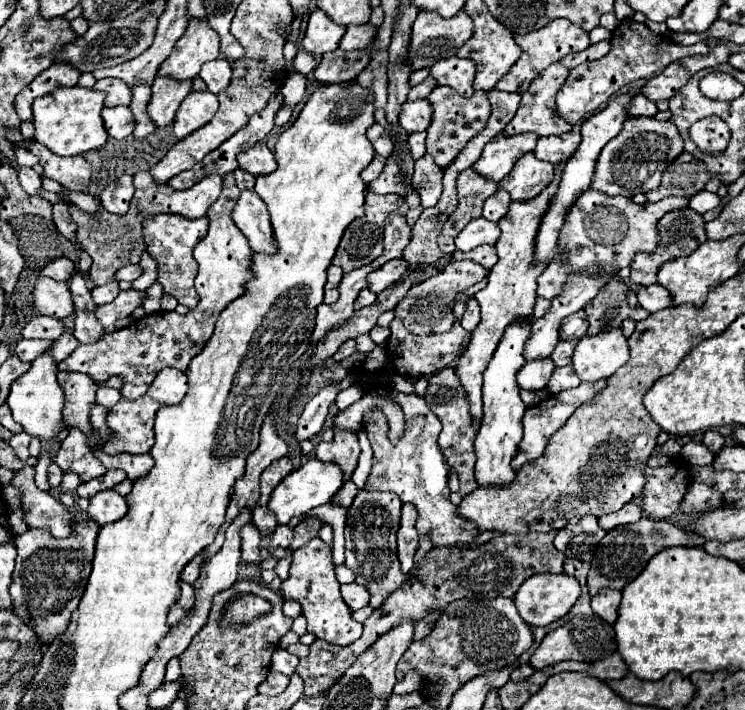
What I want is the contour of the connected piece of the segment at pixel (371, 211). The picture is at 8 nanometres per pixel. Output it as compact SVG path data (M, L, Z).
M368 193L366 195L366 215L362 219L352 221L350 227L344 231L342 241L340 241L338 249L336 249L336 255L334 255L332 263L342 267L344 273L350 273L350 271L354 271L358 267L364 267L364 265L372 263L382 253L384 219L392 211L406 211L406 201L400 195L374 195L374 193Z

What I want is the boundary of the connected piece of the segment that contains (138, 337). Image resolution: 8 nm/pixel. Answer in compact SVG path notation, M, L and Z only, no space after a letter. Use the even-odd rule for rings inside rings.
M232 173L224 175L222 193L216 199L216 203L208 209L210 229L206 237L194 247L194 259L198 261L196 291L200 295L200 303L194 309L190 309L190 313L180 315L176 311L172 313L158 311L142 319L136 319L128 327L116 333L104 335L94 345L78 345L78 349L68 359L64 359L58 365L58 369L86 373L96 383L108 381L110 377L118 375L122 377L120 393L124 399L130 399L130 401L136 397L142 397L148 391L148 385L152 385L160 369L176 367L180 371L186 371L192 357L196 357L204 349L206 341L212 337L220 311L224 311L228 303L244 295L246 283L254 279L250 271L252 249L230 217L238 201L238 195L240 195L240 189L236 187L234 175Z

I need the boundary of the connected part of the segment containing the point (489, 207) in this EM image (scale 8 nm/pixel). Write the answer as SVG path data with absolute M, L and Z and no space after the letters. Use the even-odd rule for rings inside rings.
M500 187L492 197L486 199L486 203L484 203L484 217L488 221L500 221L508 213L510 201L512 199L508 197L508 193Z

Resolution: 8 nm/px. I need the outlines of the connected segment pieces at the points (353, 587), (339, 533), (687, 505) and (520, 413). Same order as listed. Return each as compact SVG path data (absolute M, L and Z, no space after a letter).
M348 583L348 585L342 585L342 597L346 601L346 605L352 609L352 611L358 611L362 607L368 605L370 601L370 593L358 585L358 583Z
M332 501L328 505L322 505L320 509L312 509L312 517L318 517L320 521L332 525L332 529L334 529L334 551L332 551L334 565L344 563L344 521L346 521L346 513L348 513L346 507L340 507Z
M692 483L680 503L682 513L702 513L712 507L722 507L722 499L720 493L706 483Z
M532 321L512 323L506 329L490 365L484 371L484 389L482 389L482 393L484 393L484 417L482 417L482 425L480 425L480 431L478 431L476 441L474 441L474 449L476 449L474 477L476 477L476 483L480 487L492 487L492 485L504 487L516 477L510 463L516 457L518 443L522 441L520 417L524 417L524 413L526 413L526 405L522 403L520 393L518 393L516 373L526 363L522 349L524 349L526 339L530 337L530 327L532 327Z

